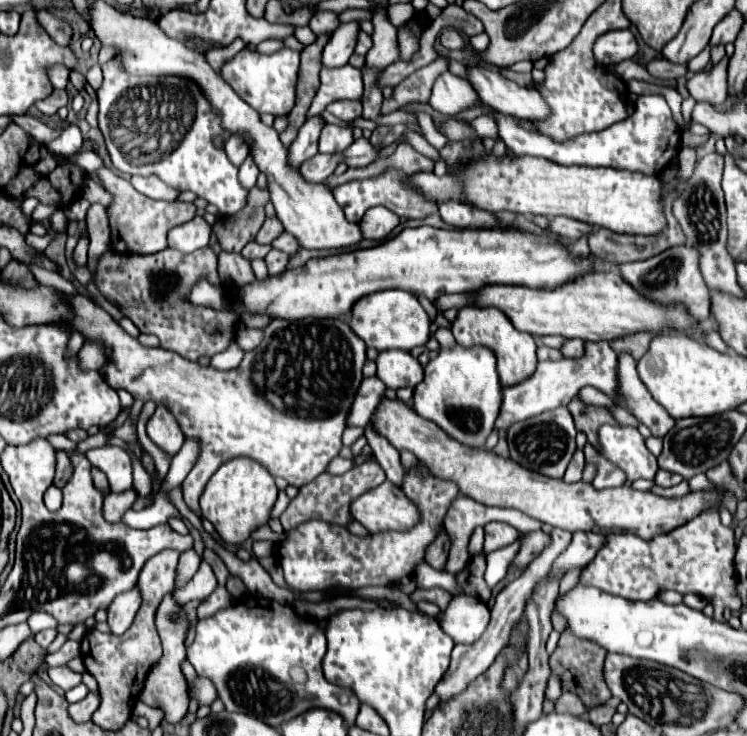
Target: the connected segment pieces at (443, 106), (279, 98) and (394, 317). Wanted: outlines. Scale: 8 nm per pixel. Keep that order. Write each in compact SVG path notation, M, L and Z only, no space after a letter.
M450 72L438 76L438 80L432 88L432 96L428 100L428 104L434 110L448 114L448 116L474 108L474 102L480 102L480 98L478 98L478 94L474 94L468 80L462 80Z
M282 48L274 56L242 50L220 68L220 76L260 114L286 116L296 102L296 82L300 70L300 52Z
M382 290L360 298L350 310L350 320L354 334L364 340L368 348L382 350L404 350L410 352L416 346L424 346L430 338L430 318L420 306L418 298L404 290Z

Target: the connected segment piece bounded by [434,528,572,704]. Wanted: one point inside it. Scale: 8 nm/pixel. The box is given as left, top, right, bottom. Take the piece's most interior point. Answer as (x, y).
(468, 662)

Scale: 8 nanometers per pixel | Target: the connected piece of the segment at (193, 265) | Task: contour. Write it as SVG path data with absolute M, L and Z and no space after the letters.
M210 246L190 254L166 248L150 256L128 256L108 250L98 258L94 284L108 302L120 308L122 314L140 328L142 334L156 334L162 348L172 352L186 352L186 358L196 362L204 354L214 356L220 350L226 350L226 346L234 340L234 326L238 316L232 310L192 306L184 300L184 296L200 278L208 278L212 284L220 286L216 266L218 256Z

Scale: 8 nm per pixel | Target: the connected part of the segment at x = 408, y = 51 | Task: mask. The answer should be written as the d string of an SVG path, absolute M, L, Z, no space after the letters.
M406 26L398 28L398 42L400 42L400 52L402 52L400 60L410 60L418 52L418 40Z

